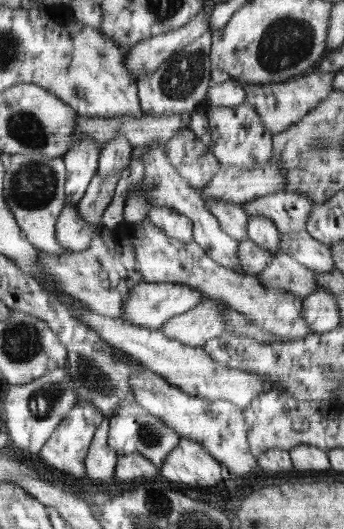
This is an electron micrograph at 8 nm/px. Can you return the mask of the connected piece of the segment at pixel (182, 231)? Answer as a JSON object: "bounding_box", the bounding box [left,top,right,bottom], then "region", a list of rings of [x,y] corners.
{"bounding_box":[146,206,193,243],"region":[[[152,206],[146,219],[161,228],[165,234],[181,240],[183,243],[193,241],[193,221],[186,215],[168,207]]]}

